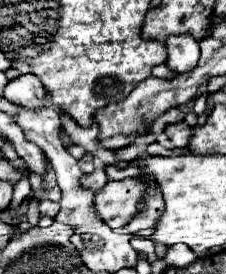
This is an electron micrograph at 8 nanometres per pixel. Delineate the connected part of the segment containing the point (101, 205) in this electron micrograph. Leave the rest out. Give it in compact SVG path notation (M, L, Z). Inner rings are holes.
M136 178L108 182L94 200L98 218L114 228L128 224L130 218L134 218L138 204L142 202L142 192L144 186Z

